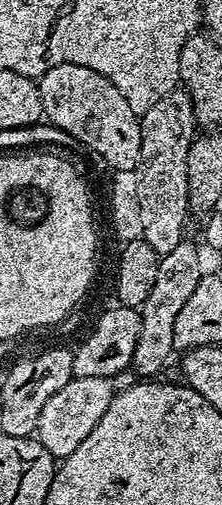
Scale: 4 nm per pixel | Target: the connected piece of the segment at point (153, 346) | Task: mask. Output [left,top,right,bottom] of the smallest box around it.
[131,240,201,380]

